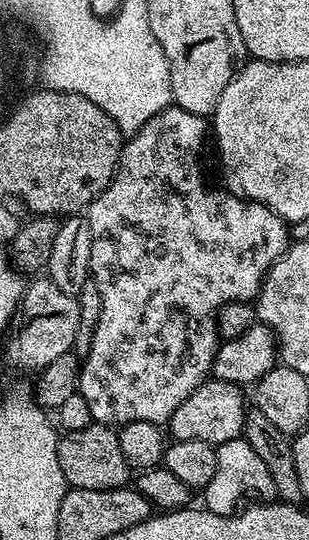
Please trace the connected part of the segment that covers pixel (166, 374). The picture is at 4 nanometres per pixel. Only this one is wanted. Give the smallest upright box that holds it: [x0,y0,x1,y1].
[77,106,292,426]

